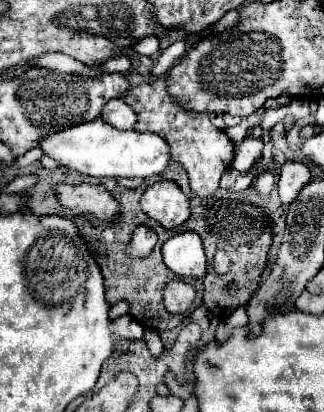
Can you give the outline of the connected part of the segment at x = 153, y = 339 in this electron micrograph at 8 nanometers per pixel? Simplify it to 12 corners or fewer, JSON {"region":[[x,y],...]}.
{"region":[[146,329],[143,339],[150,354],[158,358],[164,345],[157,330]]}

